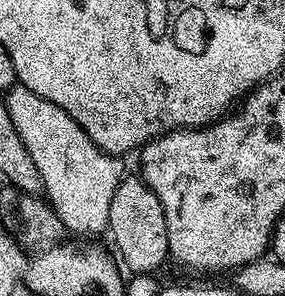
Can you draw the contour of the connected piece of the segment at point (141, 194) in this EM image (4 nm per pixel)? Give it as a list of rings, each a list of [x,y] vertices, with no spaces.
[[[141,177],[123,178],[116,189],[110,206],[110,225],[108,235],[114,238],[114,247],[118,250],[117,258],[126,262],[125,270],[154,271],[162,262],[167,262],[170,250],[168,249],[168,229],[164,209],[152,193],[152,189]]]

